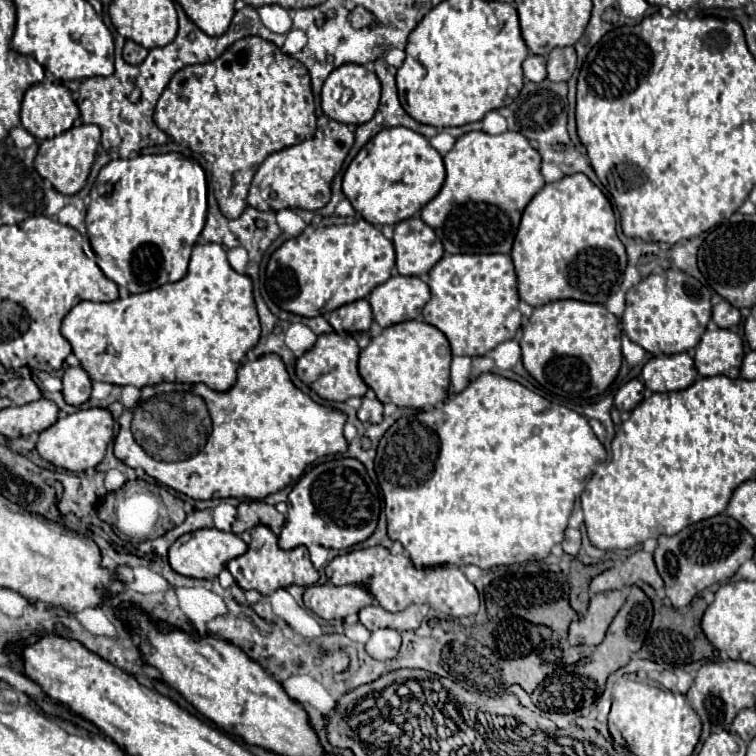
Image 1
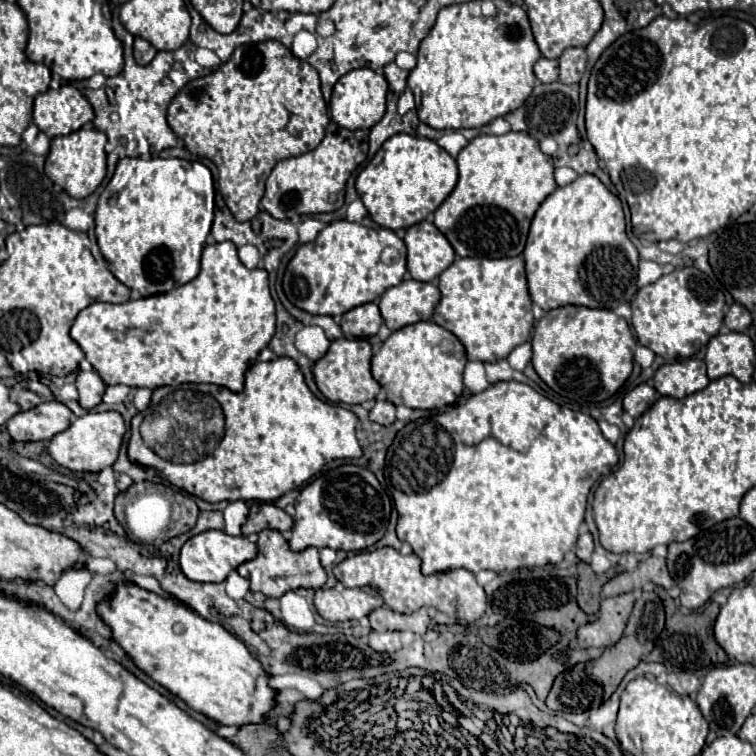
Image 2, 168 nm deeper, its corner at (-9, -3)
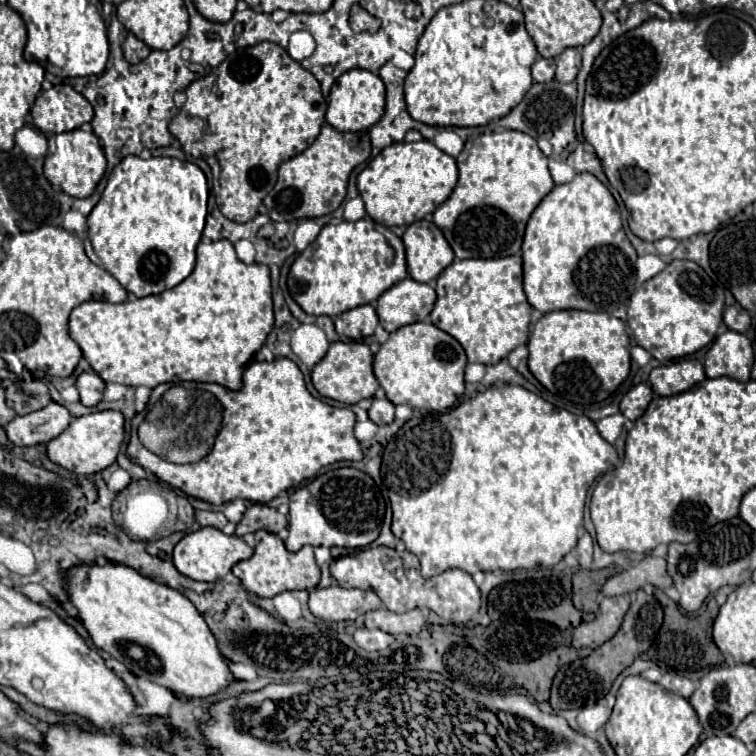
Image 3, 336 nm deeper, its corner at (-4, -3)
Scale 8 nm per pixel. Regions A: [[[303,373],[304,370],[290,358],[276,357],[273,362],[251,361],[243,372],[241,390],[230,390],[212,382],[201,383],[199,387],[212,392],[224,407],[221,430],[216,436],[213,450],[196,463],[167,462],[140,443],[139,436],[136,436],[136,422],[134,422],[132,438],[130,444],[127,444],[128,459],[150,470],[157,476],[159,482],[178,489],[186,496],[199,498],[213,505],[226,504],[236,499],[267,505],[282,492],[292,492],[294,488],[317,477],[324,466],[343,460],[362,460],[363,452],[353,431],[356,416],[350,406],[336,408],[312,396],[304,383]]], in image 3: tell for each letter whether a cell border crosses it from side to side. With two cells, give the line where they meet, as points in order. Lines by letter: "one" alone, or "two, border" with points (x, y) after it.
A: one

